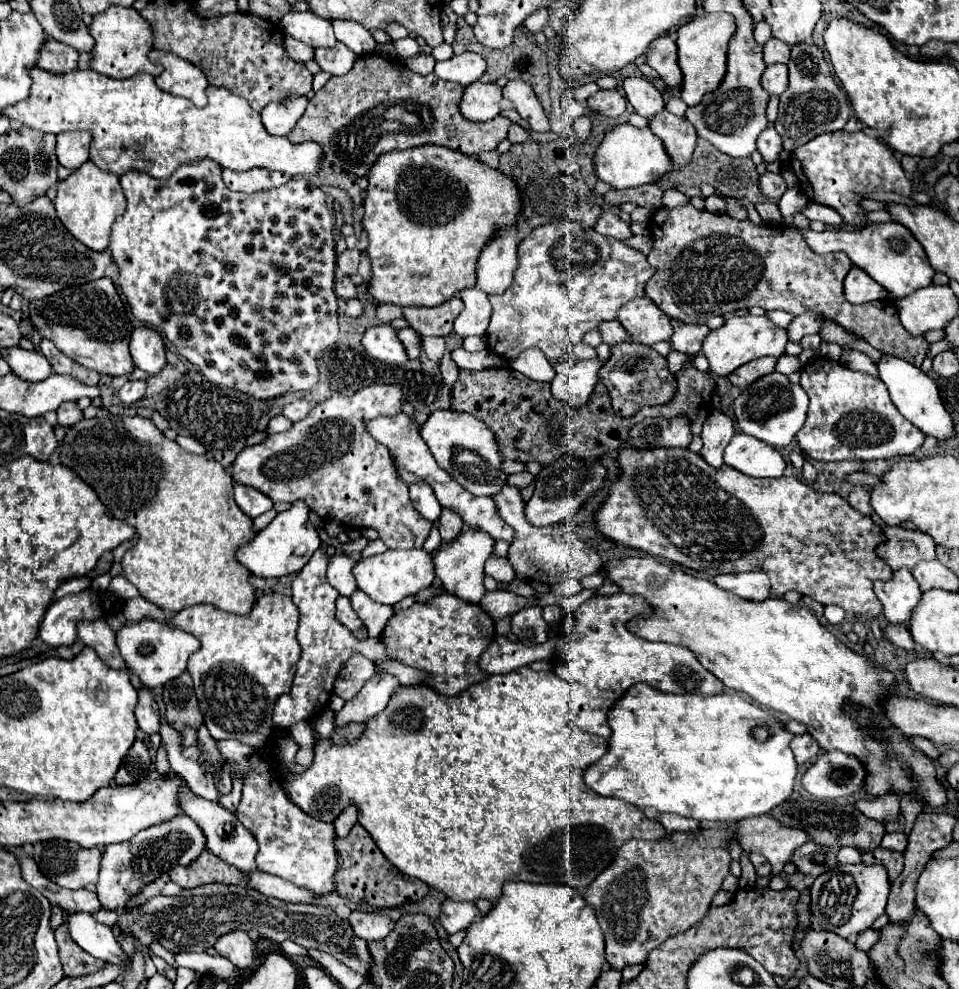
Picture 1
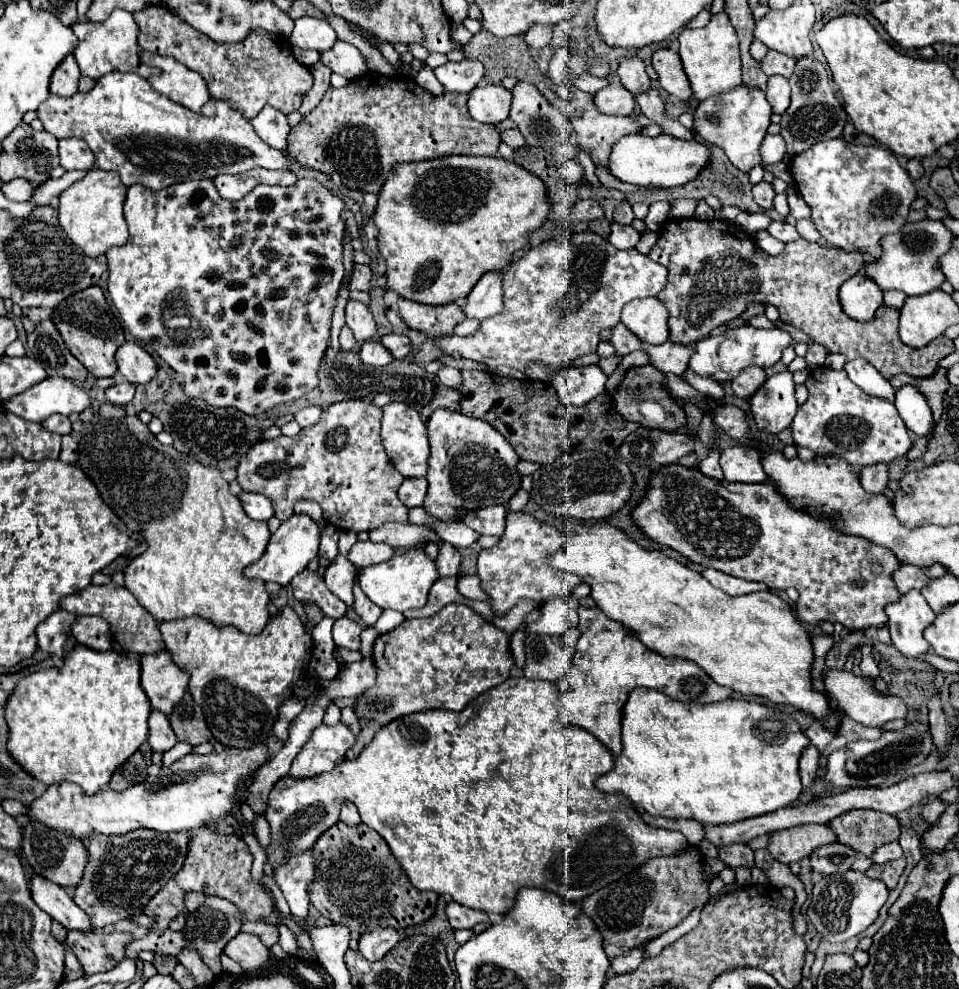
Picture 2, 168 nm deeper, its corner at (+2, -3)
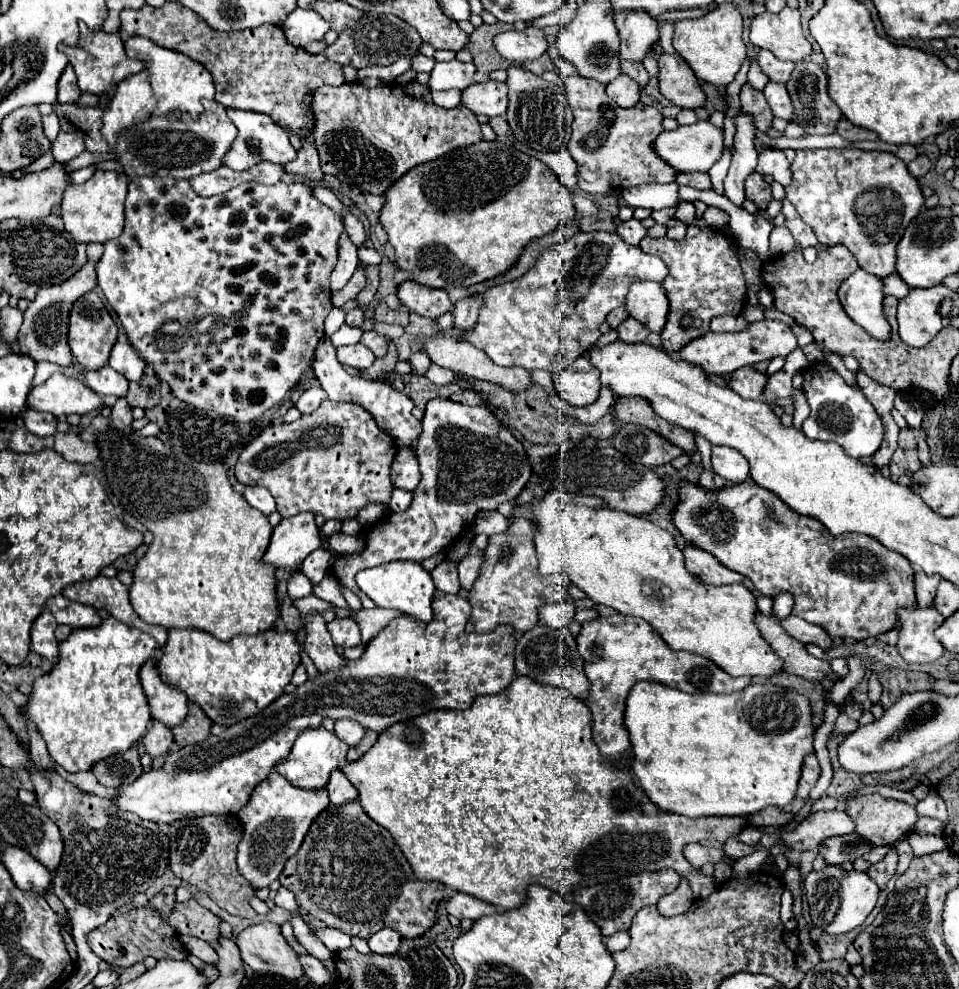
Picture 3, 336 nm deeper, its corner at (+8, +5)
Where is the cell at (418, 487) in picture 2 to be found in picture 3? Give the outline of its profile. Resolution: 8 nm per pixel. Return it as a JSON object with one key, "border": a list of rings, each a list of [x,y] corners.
{"border":[[[398,448],[392,464],[392,484],[396,488],[412,492],[420,482],[420,468],[410,448]]]}

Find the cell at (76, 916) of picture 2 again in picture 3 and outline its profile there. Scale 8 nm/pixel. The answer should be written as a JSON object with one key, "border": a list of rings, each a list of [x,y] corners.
{"border":[[[6,846],[2,850],[2,862],[20,890],[40,896],[50,890],[50,872],[44,870],[44,866],[40,866],[40,862],[36,862],[30,854],[24,854],[24,850],[16,850],[16,846]]]}

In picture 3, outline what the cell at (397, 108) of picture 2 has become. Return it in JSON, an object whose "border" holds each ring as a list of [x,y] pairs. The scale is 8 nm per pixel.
{"border":[[[350,82],[344,86],[320,86],[314,92],[312,136],[324,174],[336,176],[352,190],[384,194],[410,168],[482,140],[476,114],[468,108],[438,108],[398,90],[402,90],[398,84],[368,88],[360,82]]]}

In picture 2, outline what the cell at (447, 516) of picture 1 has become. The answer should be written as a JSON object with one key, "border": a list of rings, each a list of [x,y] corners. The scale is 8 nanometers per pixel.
{"border":[[[444,542],[440,546],[440,554],[436,558],[436,568],[438,568],[440,578],[458,576],[458,568],[460,568],[460,554],[458,554],[458,550]]]}

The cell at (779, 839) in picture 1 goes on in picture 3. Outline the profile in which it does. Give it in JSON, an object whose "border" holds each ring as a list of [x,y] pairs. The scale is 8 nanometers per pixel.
{"border":[[[842,810],[808,814],[796,824],[794,830],[782,834],[782,842],[790,850],[816,850],[818,844],[830,836],[842,836],[852,832],[852,820]]]}

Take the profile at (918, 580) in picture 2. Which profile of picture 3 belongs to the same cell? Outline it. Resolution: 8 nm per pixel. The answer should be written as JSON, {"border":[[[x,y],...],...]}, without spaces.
{"border":[[[920,570],[914,572],[914,590],[916,590],[916,602],[918,606],[932,606],[932,598],[936,594],[936,586],[938,586],[940,578],[928,576],[928,574],[920,574]]]}

